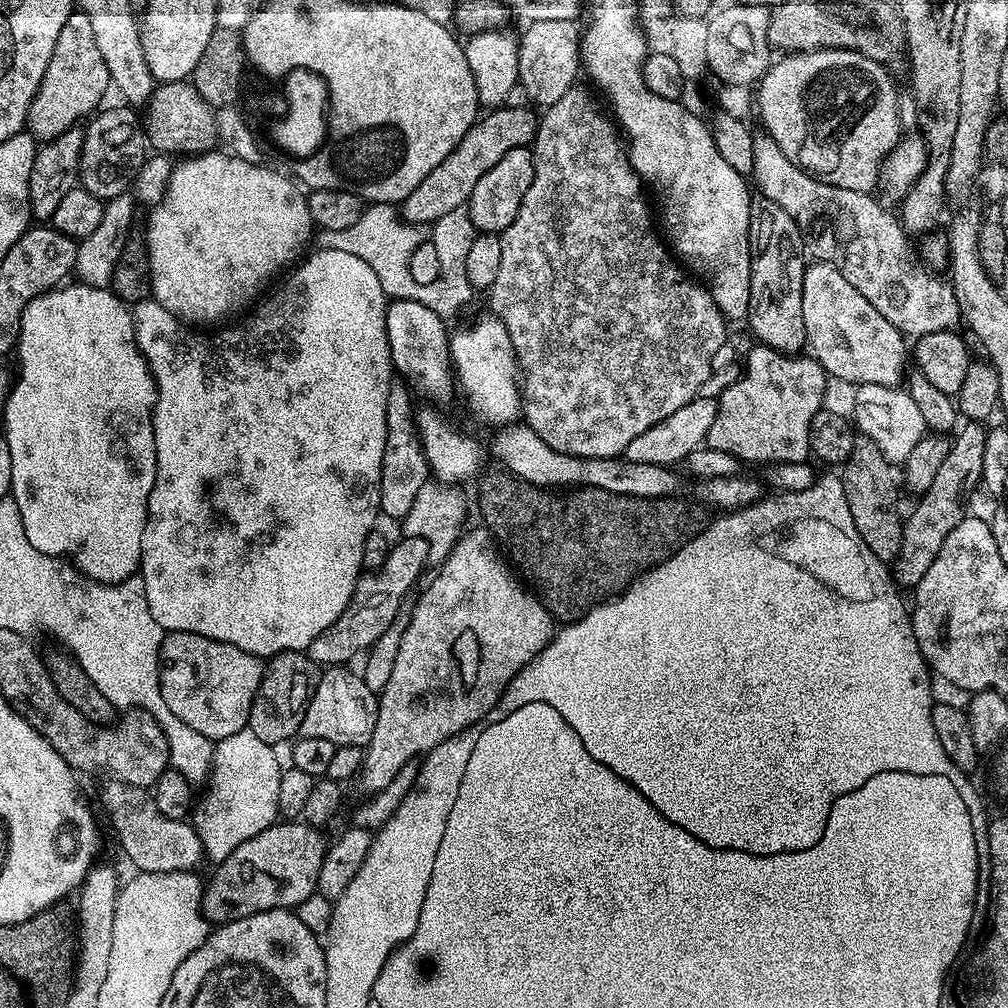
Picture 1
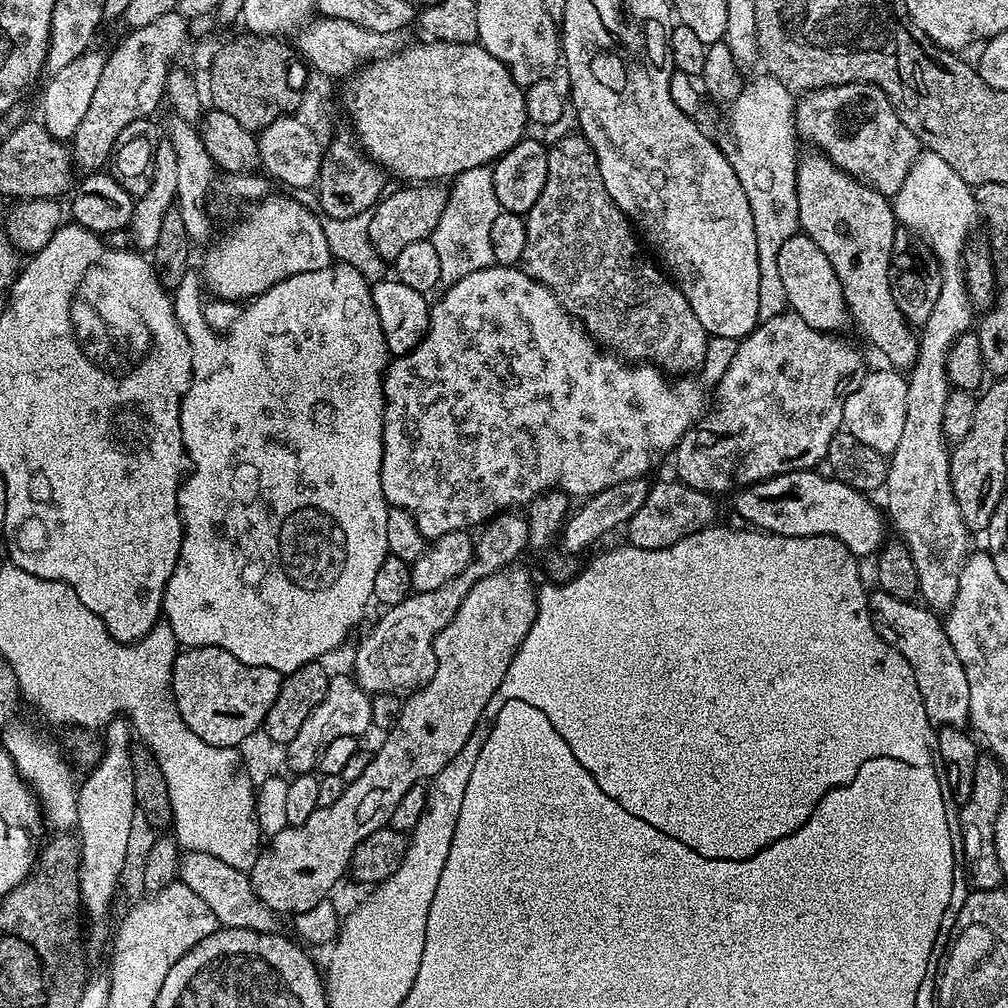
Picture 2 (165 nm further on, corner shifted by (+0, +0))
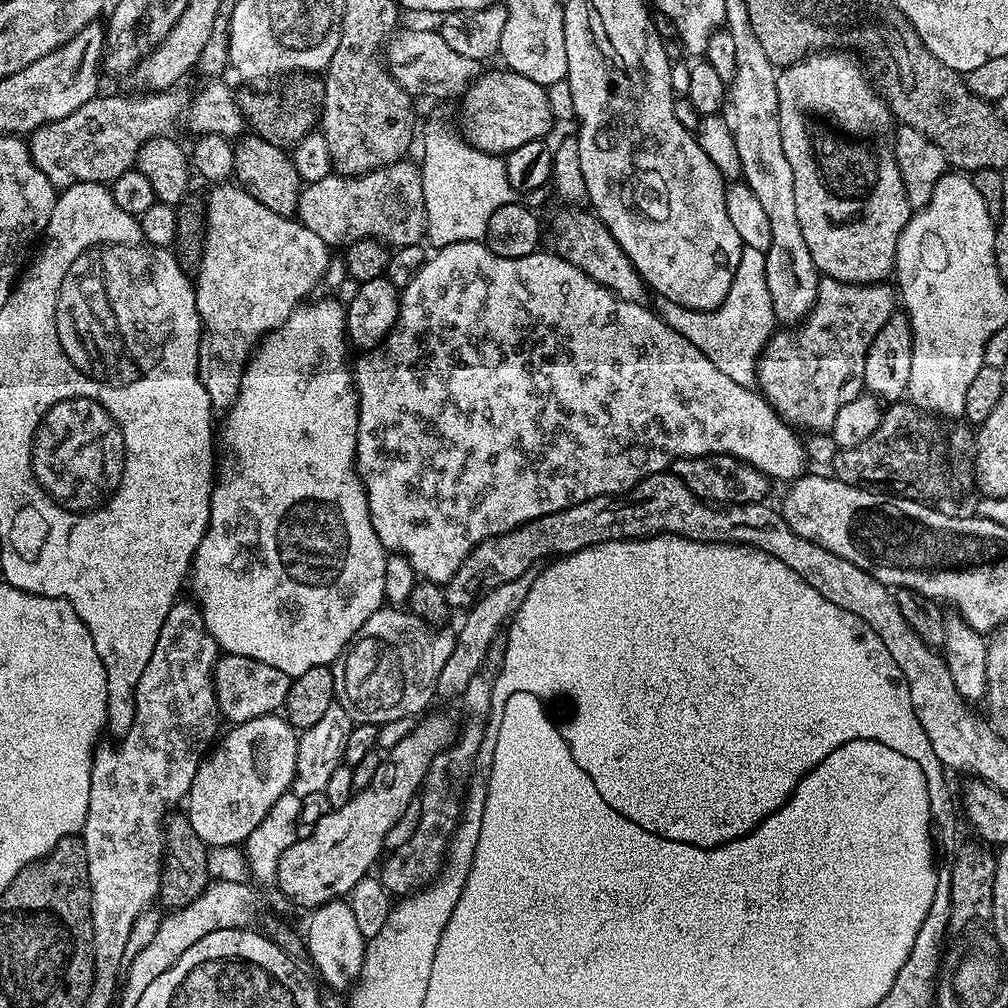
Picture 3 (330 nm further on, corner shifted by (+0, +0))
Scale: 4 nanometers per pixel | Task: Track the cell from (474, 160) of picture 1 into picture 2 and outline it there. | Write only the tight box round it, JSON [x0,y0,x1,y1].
[370,182,448,262]

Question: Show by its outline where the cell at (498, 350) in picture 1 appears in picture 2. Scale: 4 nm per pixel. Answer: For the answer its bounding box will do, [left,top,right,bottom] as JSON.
[382,266,706,542]

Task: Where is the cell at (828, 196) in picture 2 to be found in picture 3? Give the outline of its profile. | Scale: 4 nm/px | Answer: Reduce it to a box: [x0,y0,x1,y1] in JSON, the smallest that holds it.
[776,50,914,284]

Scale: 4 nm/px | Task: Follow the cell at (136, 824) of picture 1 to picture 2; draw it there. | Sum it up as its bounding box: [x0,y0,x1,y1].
[177,851,279,933]

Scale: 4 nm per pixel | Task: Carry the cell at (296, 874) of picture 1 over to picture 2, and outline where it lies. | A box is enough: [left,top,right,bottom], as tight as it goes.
[250,566,538,918]

